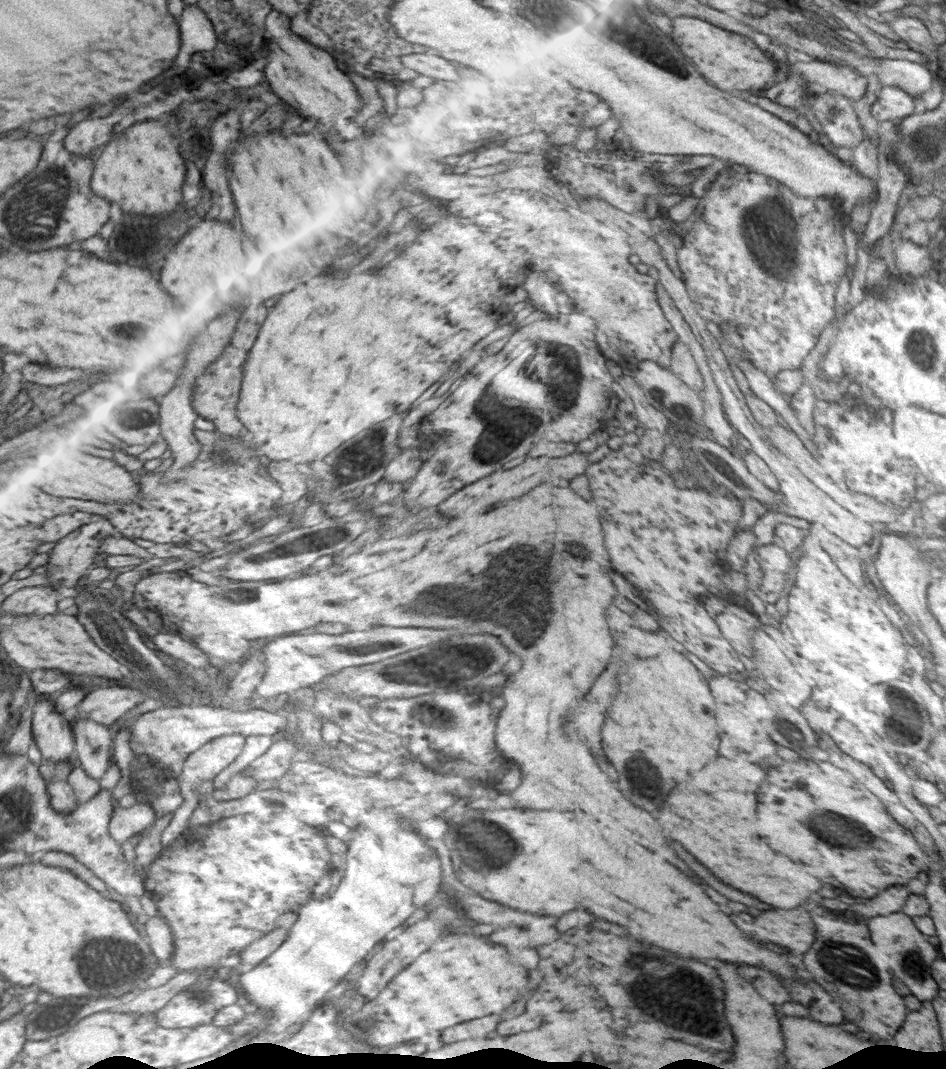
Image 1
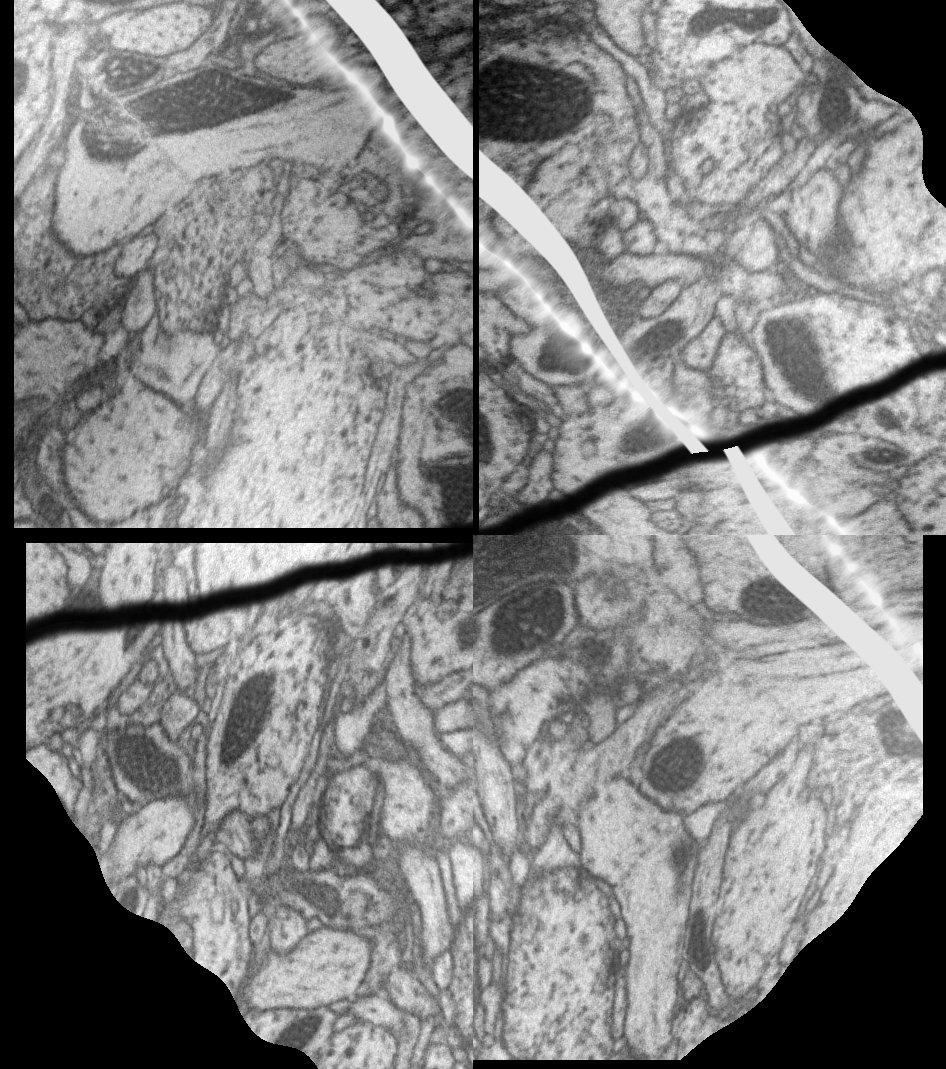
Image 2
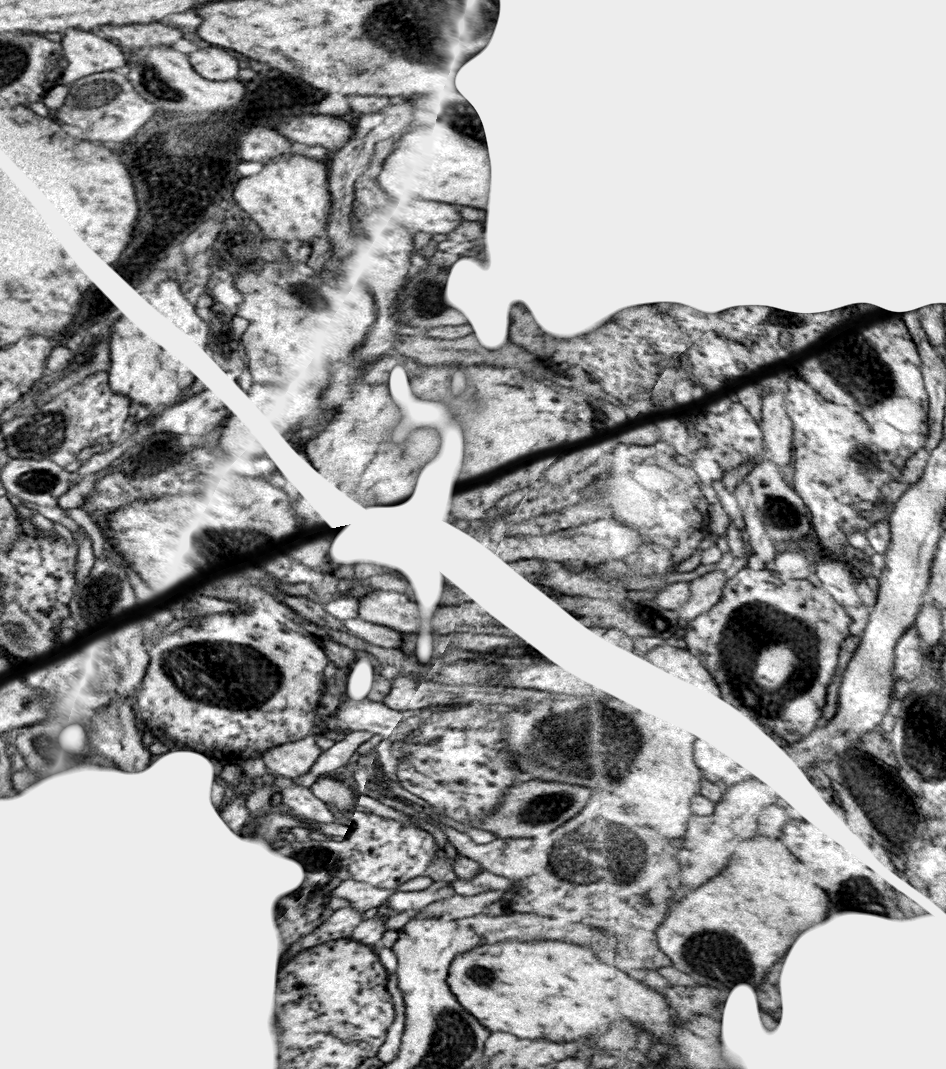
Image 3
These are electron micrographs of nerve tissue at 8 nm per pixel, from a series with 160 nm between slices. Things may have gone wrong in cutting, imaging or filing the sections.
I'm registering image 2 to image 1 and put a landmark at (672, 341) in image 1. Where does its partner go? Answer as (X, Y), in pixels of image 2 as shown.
(508, 318)

